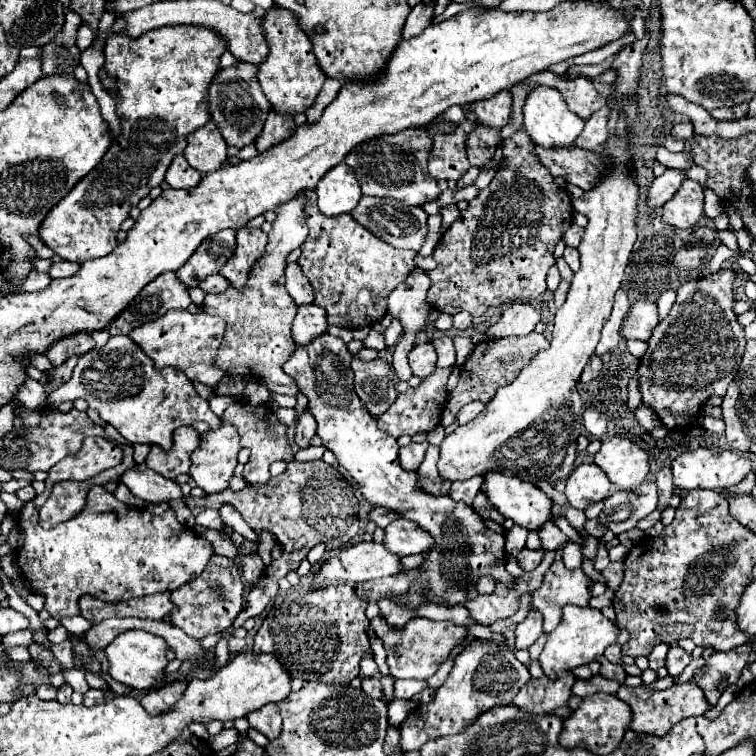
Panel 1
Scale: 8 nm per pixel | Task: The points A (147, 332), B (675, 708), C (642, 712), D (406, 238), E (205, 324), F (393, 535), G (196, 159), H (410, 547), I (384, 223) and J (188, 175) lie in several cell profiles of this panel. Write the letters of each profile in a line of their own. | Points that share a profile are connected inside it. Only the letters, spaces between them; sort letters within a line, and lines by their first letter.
A E
B C
D I
F H
G
J

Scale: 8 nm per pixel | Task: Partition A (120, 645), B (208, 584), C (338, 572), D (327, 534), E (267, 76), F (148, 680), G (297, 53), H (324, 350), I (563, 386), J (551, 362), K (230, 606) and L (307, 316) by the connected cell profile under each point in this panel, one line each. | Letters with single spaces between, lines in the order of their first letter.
A F
B K
C
D
E G
H
I J
L

